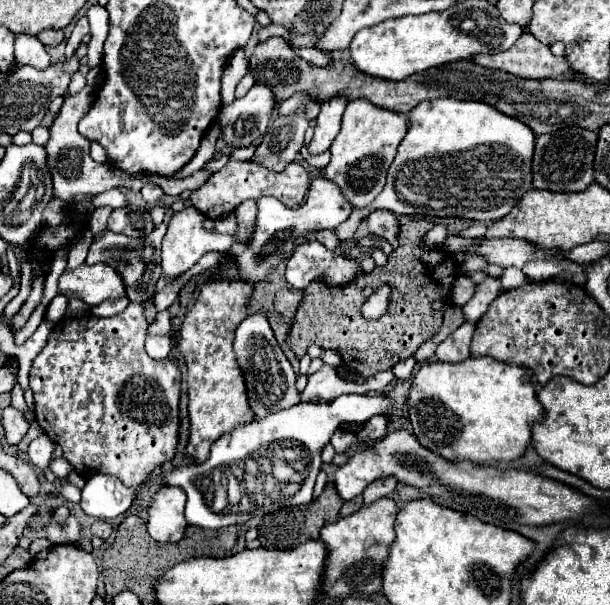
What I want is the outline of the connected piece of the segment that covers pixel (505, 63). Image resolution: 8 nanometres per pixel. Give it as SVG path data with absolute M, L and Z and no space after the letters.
M524 32L516 44L500 54L480 54L474 62L484 68L500 68L516 76L580 76L564 64L564 56L554 56L546 44L540 44L530 32Z

